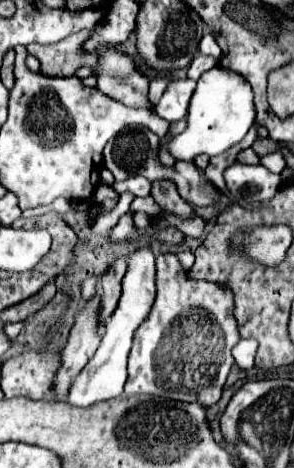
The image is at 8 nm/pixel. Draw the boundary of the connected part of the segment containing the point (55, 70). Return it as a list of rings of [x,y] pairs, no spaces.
[[[89,30],[83,34],[69,36],[69,40],[57,42],[53,46],[29,44],[27,50],[41,62],[41,74],[45,76],[73,76],[81,66],[97,66],[99,54],[83,52],[83,42],[89,38]]]

